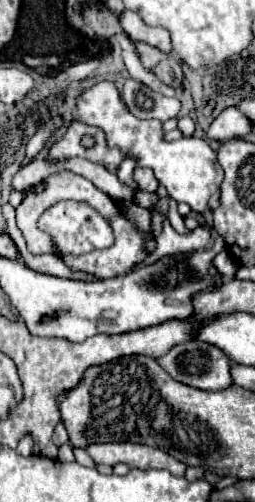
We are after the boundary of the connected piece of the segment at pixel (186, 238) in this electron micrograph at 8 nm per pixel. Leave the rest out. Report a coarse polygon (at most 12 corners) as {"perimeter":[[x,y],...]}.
{"perimeter":[[168,221],[156,237],[156,249],[130,271],[152,265],[174,253],[190,253],[210,243],[202,227],[178,235]]}

